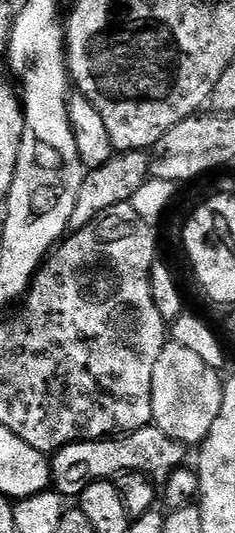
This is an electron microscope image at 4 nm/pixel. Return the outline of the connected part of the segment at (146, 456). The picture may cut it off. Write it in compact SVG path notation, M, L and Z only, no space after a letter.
M155 425L135 429L108 439L84 439L54 451L51 456L51 487L62 497L80 497L83 489L95 481L113 481L118 475L128 471L138 471L152 479L154 483L164 484L175 473L175 469L186 466L186 444L177 443L163 429Z

